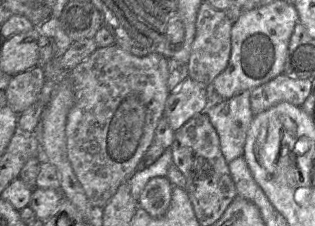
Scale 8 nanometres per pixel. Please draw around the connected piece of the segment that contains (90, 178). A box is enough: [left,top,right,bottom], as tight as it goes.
[66,43,170,209]

